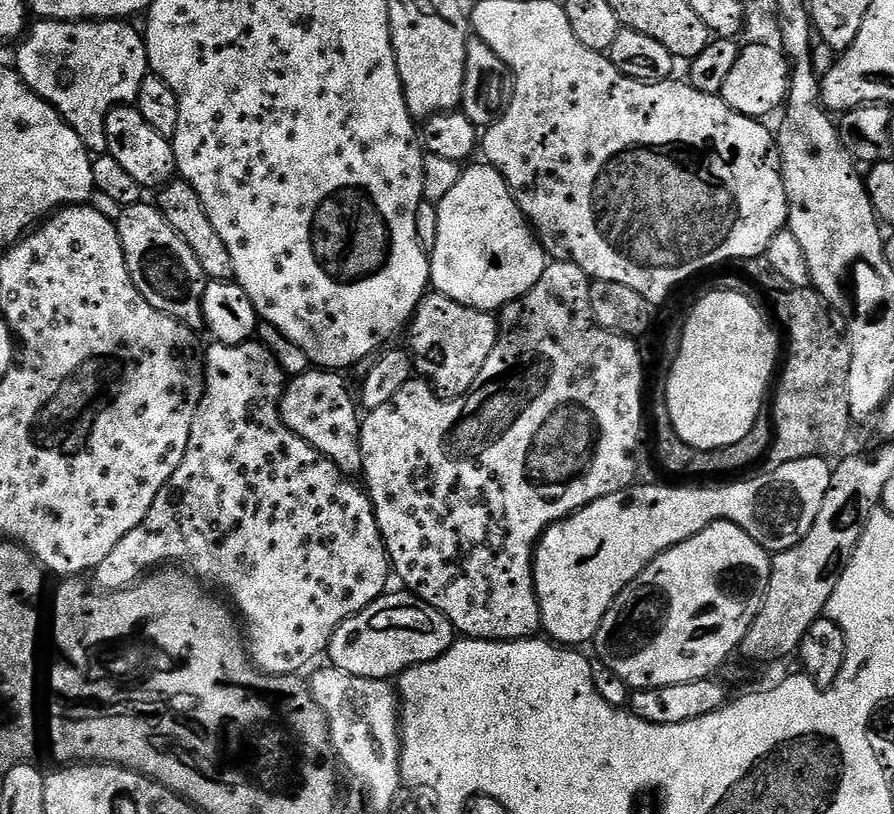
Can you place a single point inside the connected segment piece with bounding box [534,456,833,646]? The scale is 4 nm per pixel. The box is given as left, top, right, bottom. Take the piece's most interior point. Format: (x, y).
(582, 563)

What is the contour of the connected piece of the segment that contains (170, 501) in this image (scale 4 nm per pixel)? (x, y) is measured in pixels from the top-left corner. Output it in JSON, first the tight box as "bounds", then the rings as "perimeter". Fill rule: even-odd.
{"bounds":[94,342,390,676],"perimeter":[[[249,342],[238,346],[209,343],[208,352],[206,348],[202,356],[204,392],[200,395],[200,405],[194,414],[194,426],[190,426],[190,442],[186,446],[186,454],[178,470],[174,470],[170,482],[166,482],[166,486],[158,490],[158,498],[154,498],[154,506],[150,506],[146,518],[142,518],[142,522],[134,526],[134,530],[130,530],[130,534],[126,534],[126,538],[122,538],[122,542],[118,542],[118,546],[114,546],[110,554],[106,554],[106,558],[102,558],[102,562],[94,570],[94,577],[96,576],[97,582],[104,587],[101,589],[113,593],[119,592],[122,588],[132,587],[145,573],[157,566],[164,566],[169,562],[187,566],[201,581],[209,585],[217,584],[232,595],[231,603],[235,611],[242,620],[244,615],[243,623],[246,625],[246,636],[250,641],[252,663],[260,671],[269,672],[271,676],[290,676],[300,674],[311,660],[323,657],[327,653],[328,643],[334,638],[339,624],[346,622],[351,616],[385,595],[389,587],[387,584],[388,576],[390,577],[390,561],[367,491],[359,483],[356,485],[357,481],[353,477],[345,476],[344,471],[330,458],[326,458],[314,446],[310,446],[310,442],[298,438],[298,434],[294,434],[294,430],[286,426],[280,413],[280,403],[284,401],[286,373],[280,367],[275,351],[271,347],[263,348],[256,343]]]}

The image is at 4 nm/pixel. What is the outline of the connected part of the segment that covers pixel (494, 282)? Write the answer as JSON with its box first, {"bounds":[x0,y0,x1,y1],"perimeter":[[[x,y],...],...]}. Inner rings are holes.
{"bounds":[430,162,550,313],"perimeter":[[[487,162],[479,163],[468,166],[473,168],[465,167],[454,190],[450,190],[450,194],[446,194],[446,198],[442,198],[436,205],[438,238],[435,246],[430,249],[430,284],[435,291],[454,298],[454,302],[462,302],[471,308],[481,308],[484,312],[495,313],[525,296],[540,281],[550,260],[502,174],[498,174],[498,170]]]}

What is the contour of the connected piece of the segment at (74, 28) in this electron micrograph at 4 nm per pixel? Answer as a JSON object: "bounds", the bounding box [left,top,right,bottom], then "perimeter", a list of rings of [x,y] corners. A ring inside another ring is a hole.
{"bounds":[14,18,150,153],"perimeter":[[[40,18],[27,29],[19,44],[14,67],[26,86],[56,109],[56,113],[76,131],[78,138],[82,138],[89,153],[107,153],[106,118],[110,110],[131,105],[142,86],[142,78],[150,75],[148,47],[143,36],[132,30],[124,18]]]}

